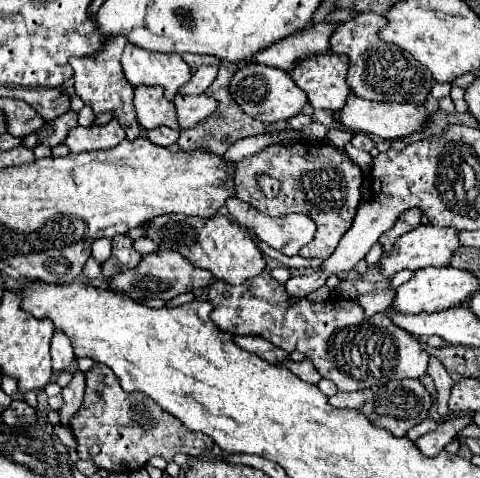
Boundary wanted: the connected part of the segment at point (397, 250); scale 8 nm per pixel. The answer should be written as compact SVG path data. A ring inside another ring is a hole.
M417 226L415 230L403 234L401 238L397 238L393 250L389 250L389 254L383 254L381 260L377 262L377 268L383 276L393 278L399 270L419 270L419 268L427 268L427 266L449 266L451 262L451 254L459 248L459 240L457 240L457 230L455 228L437 228L437 226Z

